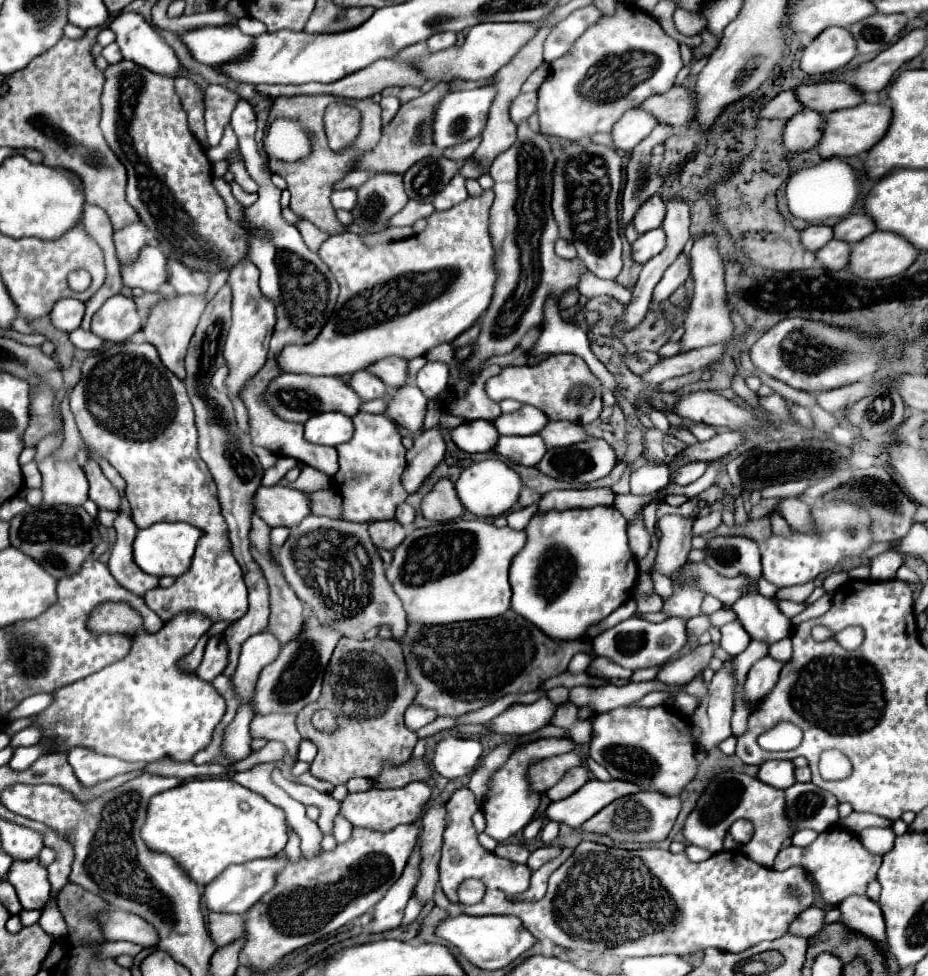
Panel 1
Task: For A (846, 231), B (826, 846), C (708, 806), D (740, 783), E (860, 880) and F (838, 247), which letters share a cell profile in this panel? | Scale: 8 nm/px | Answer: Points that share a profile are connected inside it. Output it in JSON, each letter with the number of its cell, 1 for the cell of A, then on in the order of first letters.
{"A":1,"B":2,"C":3,"D":3,"E":2,"F":4}

